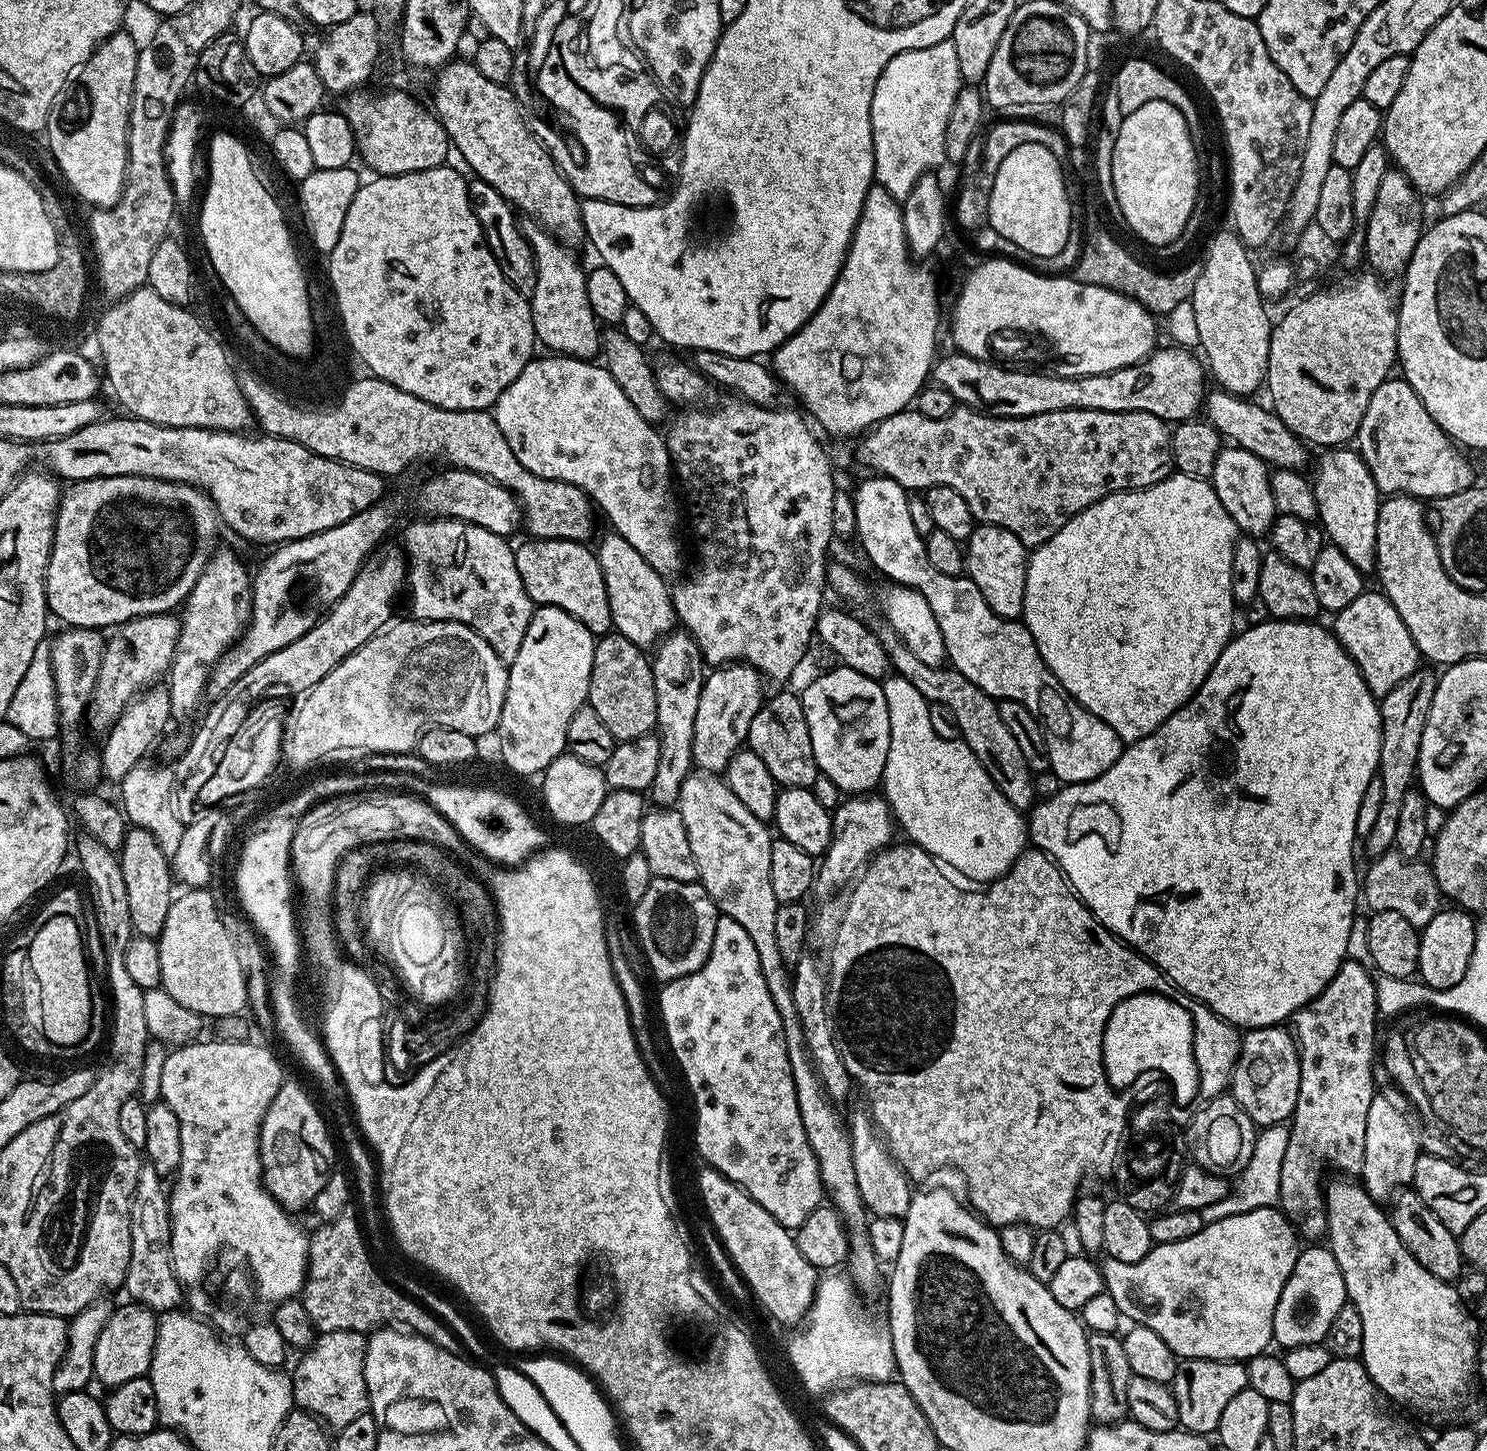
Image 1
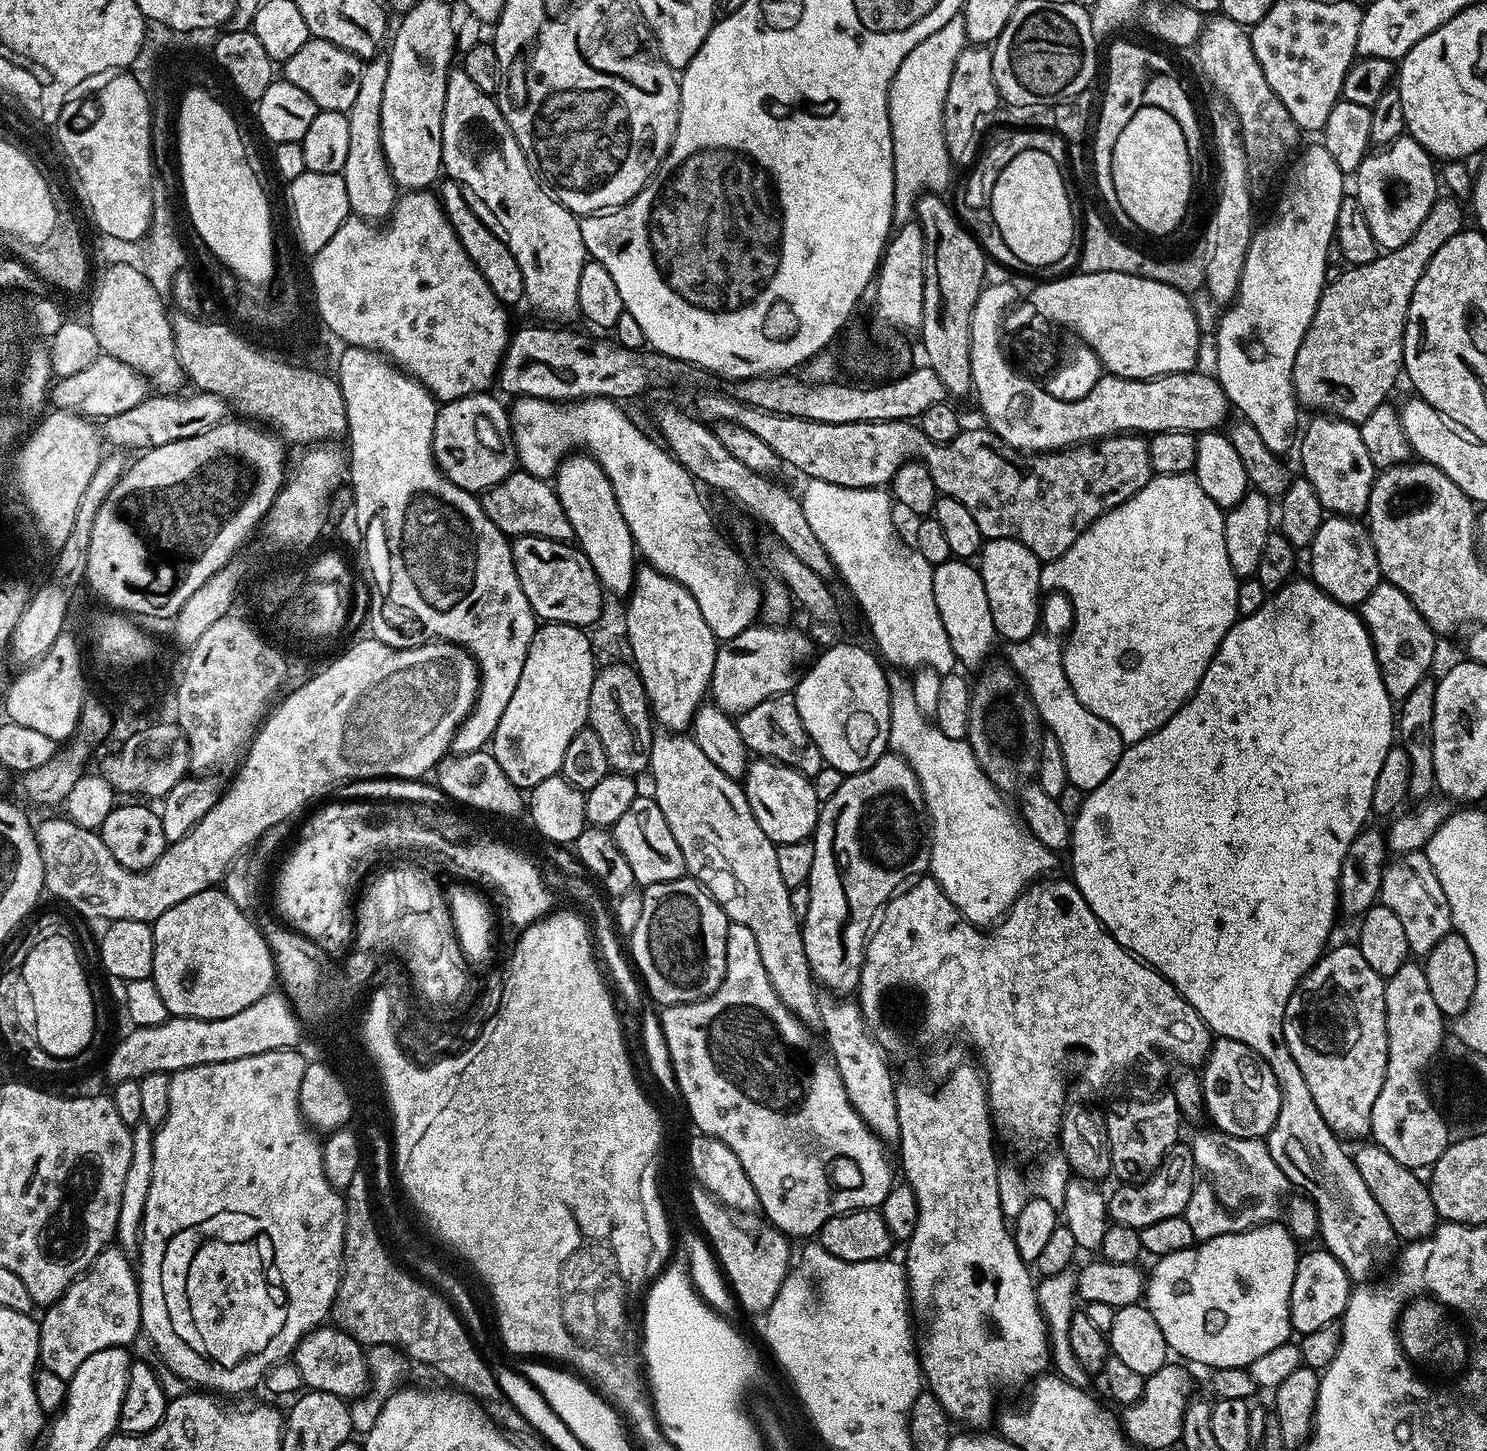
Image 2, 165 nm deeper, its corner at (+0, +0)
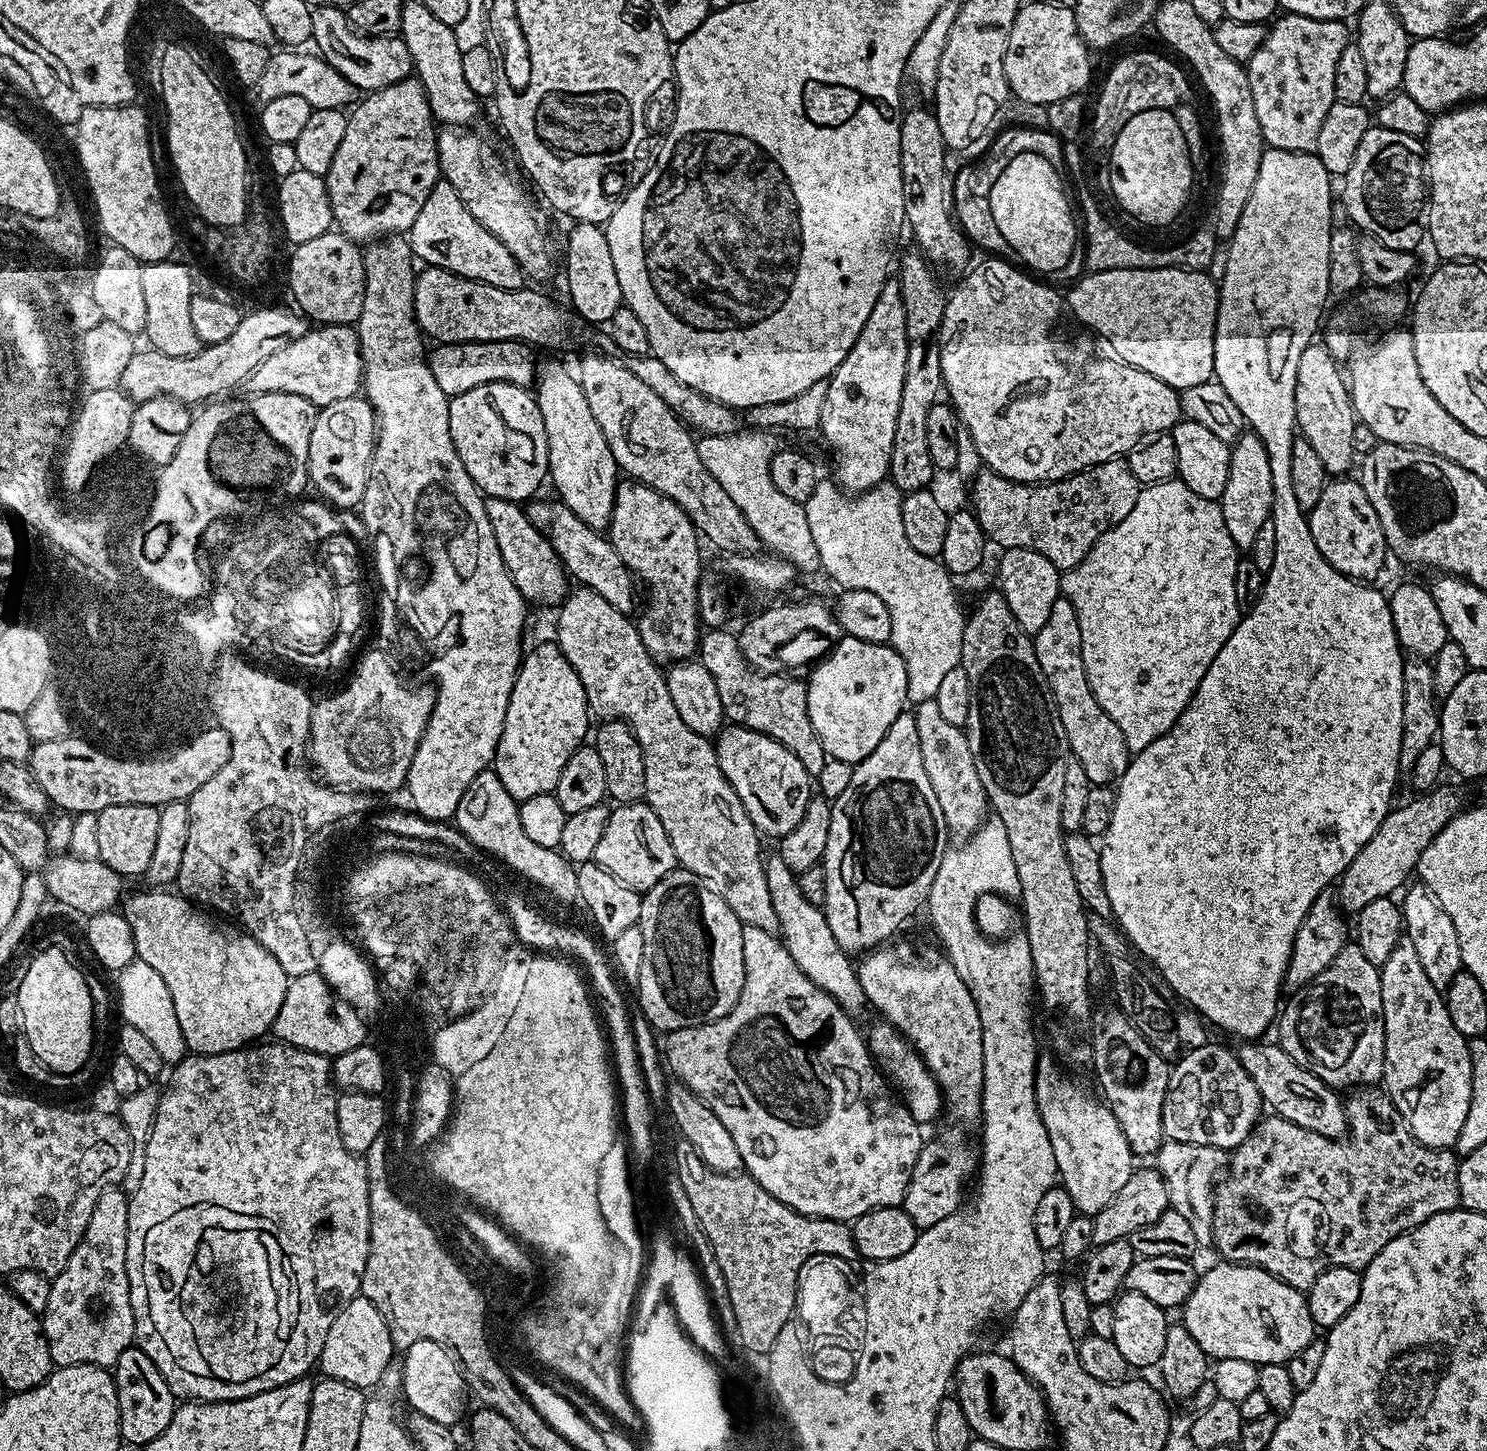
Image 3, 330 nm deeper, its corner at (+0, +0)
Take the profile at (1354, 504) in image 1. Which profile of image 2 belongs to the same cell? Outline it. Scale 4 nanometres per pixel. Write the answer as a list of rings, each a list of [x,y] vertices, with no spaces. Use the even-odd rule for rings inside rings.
[[[1316,414],[1313,417],[1304,432],[1304,437],[1302,432],[1298,440],[1300,464],[1304,467],[1303,479],[1314,486],[1318,502],[1322,502],[1325,513],[1363,517],[1368,511],[1370,490],[1376,481],[1378,469],[1370,458],[1370,450],[1366,450],[1366,442],[1362,442],[1359,427],[1348,420],[1340,420],[1327,414]]]

